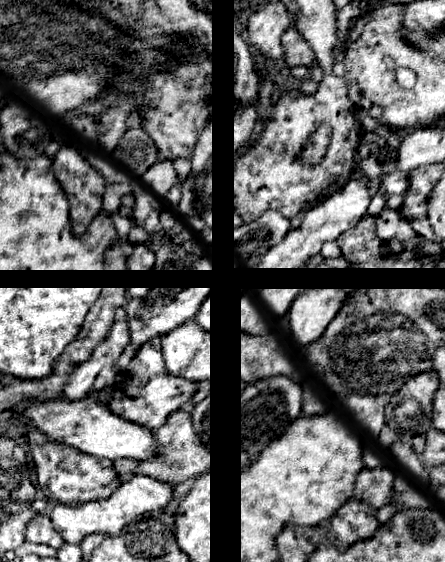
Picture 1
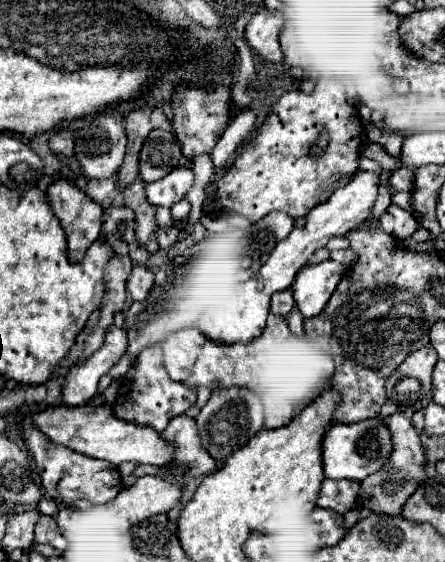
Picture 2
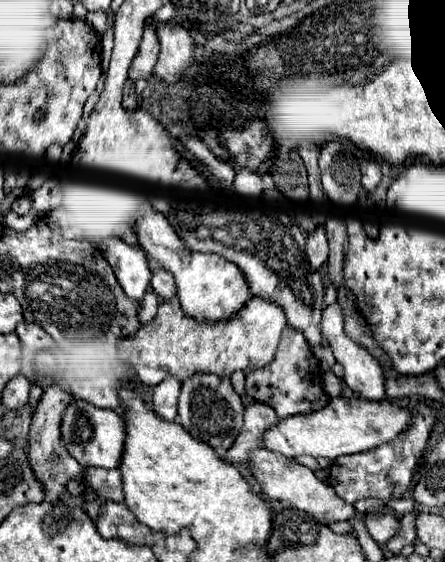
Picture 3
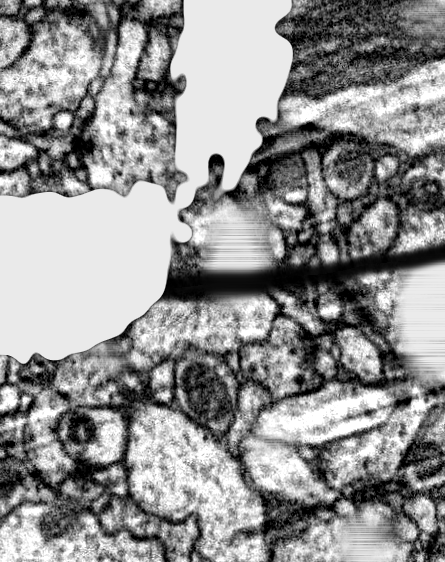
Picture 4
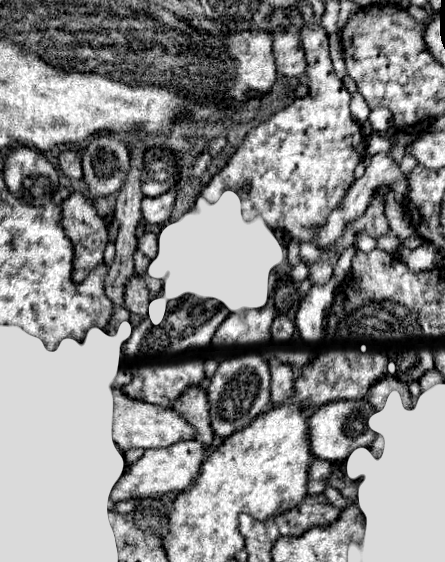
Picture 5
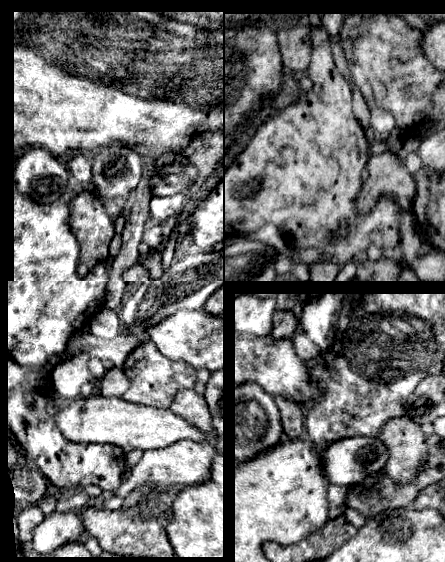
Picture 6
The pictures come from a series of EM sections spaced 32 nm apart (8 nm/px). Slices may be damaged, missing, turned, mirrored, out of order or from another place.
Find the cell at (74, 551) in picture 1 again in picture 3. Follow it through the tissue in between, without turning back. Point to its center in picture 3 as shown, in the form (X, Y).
(372, 552)

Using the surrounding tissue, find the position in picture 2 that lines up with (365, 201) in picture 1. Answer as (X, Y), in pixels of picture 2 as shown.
(371, 197)

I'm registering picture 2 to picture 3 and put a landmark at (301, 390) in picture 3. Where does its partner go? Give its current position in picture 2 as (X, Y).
(141, 401)

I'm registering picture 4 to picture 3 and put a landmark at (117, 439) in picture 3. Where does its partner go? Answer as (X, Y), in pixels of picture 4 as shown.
(115, 434)

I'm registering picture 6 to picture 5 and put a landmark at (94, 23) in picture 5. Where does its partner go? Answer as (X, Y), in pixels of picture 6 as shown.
(110, 39)

